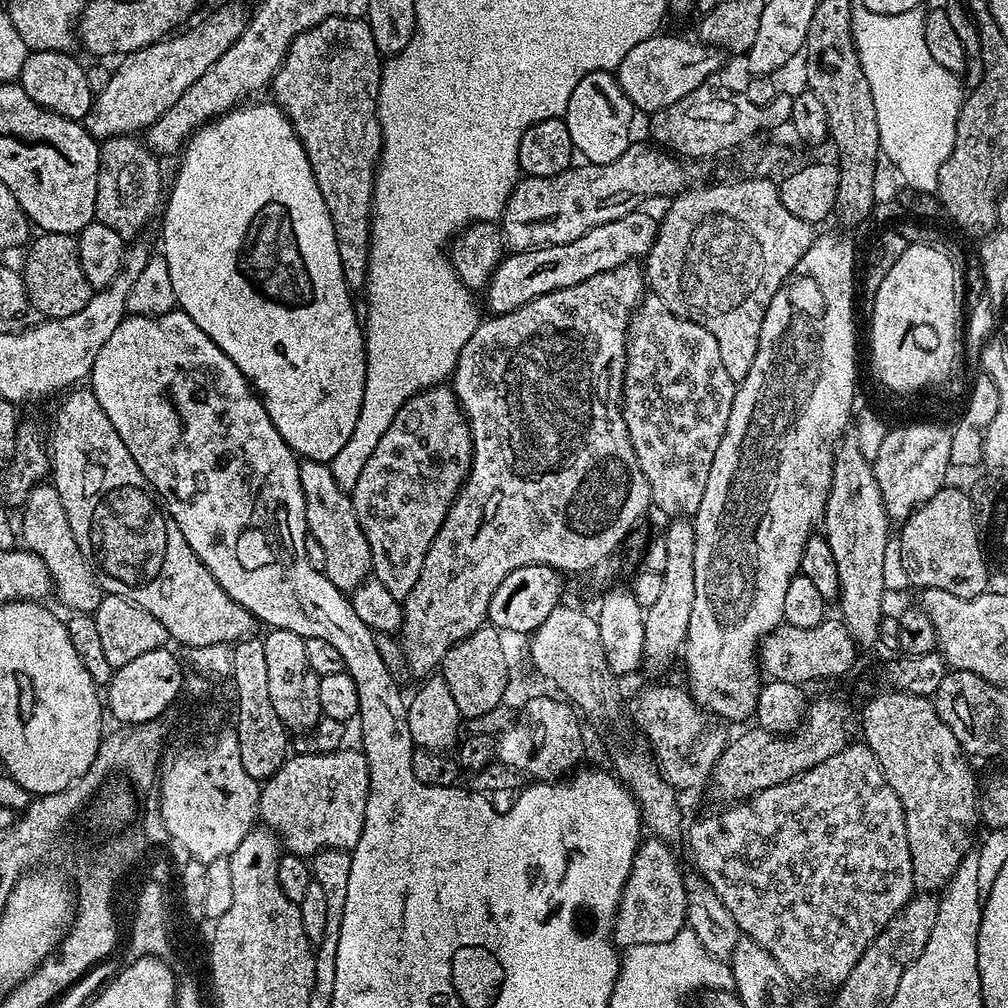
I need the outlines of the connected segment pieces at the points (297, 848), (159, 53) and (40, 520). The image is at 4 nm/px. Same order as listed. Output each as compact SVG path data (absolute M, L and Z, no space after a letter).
M347 748L312 756L289 755L283 766L263 781L258 793L258 816L264 819L263 827L275 832L289 853L310 858L321 848L355 848L362 834L368 801L368 763L363 751Z
M220 8L189 32L169 35L141 52L127 53L121 59L124 61L115 65L106 90L95 93L92 108L82 121L85 130L94 137L107 138L136 134L139 128L151 128L157 120L168 115L170 106L182 98L187 88L194 86L194 82L198 82L198 78L202 78L230 46L234 46L236 39L244 33L245 23L246 16L238 9Z
M40 482L27 493L25 500L28 501L24 504L24 517L20 522L18 520L23 547L40 557L48 571L54 596L56 594L68 610L95 613L102 599L102 589L78 546L74 530L70 530L70 522L66 518L66 510L62 506L58 490L51 483Z

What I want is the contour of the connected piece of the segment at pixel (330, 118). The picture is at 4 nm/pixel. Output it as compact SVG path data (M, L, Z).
M331 16L312 28L305 28L293 38L286 58L270 85L270 92L276 95L273 96L275 103L280 105L280 109L292 123L296 137L306 150L310 170L318 182L318 190L322 190L322 202L326 202L330 222L334 222L334 234L338 242L338 254L342 258L344 277L352 290L363 289L368 275L374 162L379 161L382 147L380 118L376 115L381 71L382 53L376 47L367 19Z

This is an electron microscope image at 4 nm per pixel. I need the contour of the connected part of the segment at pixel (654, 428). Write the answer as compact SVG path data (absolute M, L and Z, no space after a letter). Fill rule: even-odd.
M655 294L645 295L631 313L622 363L624 363L624 426L622 425L622 428L632 449L631 459L640 467L639 475L649 484L652 503L656 508L660 507L668 518L680 518L685 514L694 514L702 502L702 494L706 494L706 478L710 478L710 466L714 462L714 454L718 454L718 446L724 437L726 422L730 418L730 410L736 397L737 381L732 380L730 374L726 374L726 366L722 366L722 354L718 354L718 342L714 334L710 334L710 330L706 330L703 324L689 320L683 314L677 314Z

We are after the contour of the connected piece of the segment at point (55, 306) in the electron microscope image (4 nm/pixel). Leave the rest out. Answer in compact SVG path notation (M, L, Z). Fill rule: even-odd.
M46 232L37 235L27 249L22 275L24 290L33 309L41 317L49 320L61 320L70 314L76 314L92 297L93 289L82 274L82 266L76 257L76 239L67 232Z

